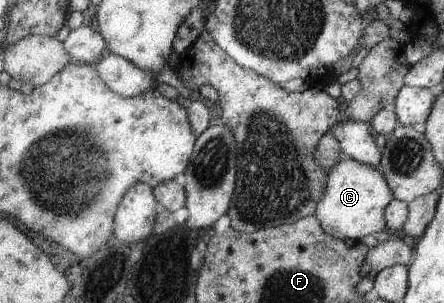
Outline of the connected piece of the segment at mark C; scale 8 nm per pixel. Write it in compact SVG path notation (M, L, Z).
M343 157L329 173L326 194L317 204L315 213L329 235L359 241L368 234L376 234L386 228L385 212L394 199L393 188L380 167L364 164L352 157Z

